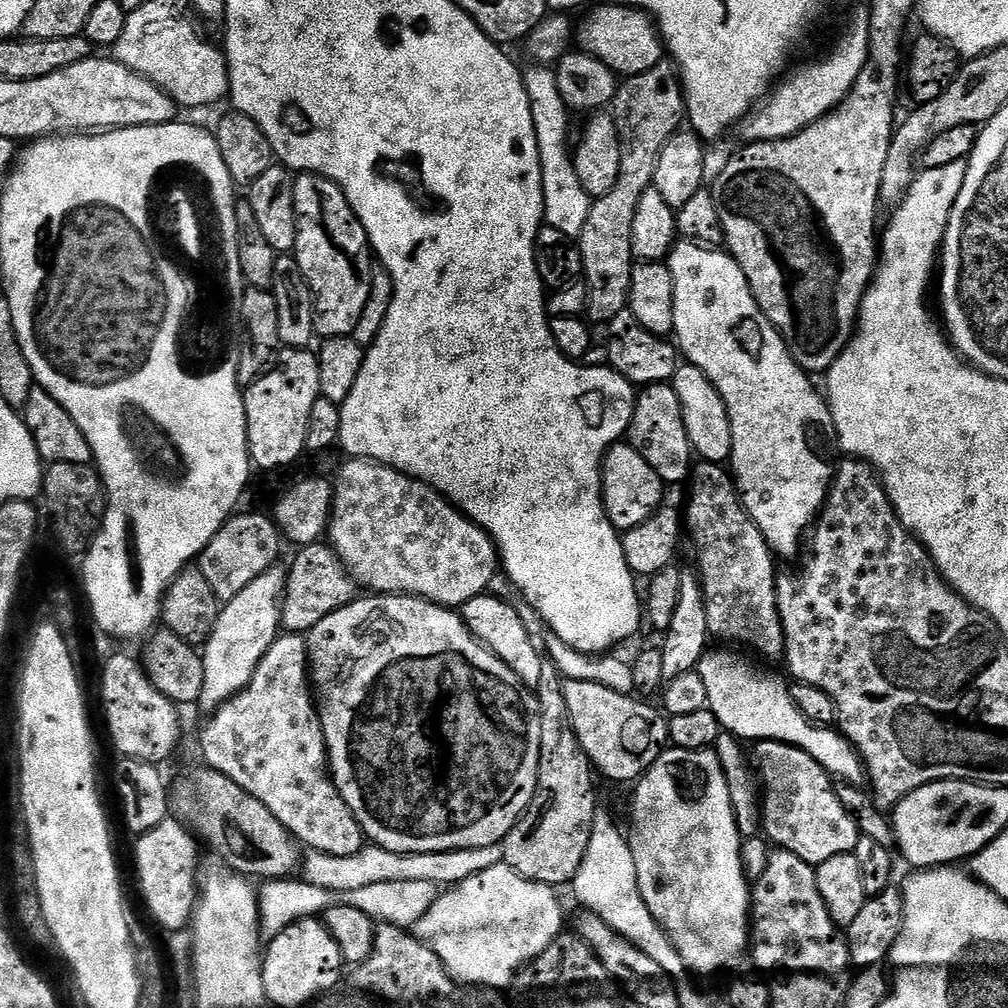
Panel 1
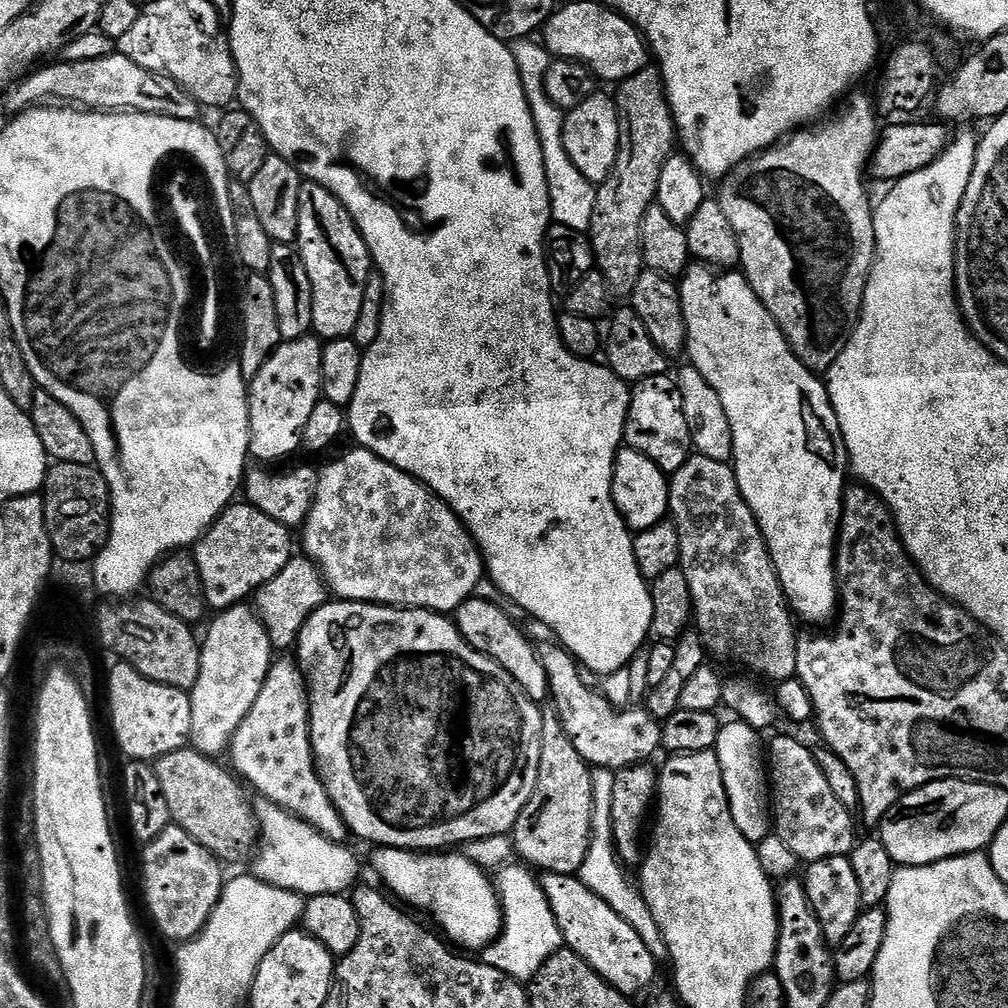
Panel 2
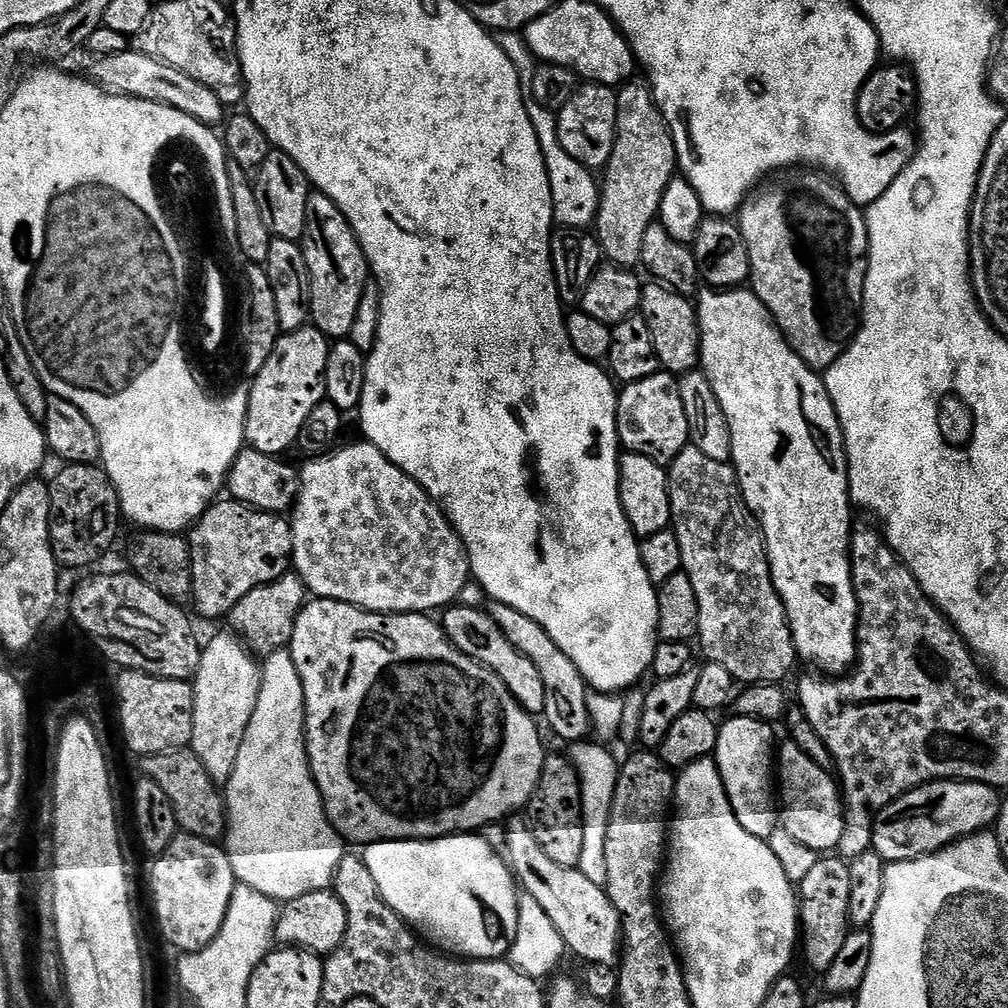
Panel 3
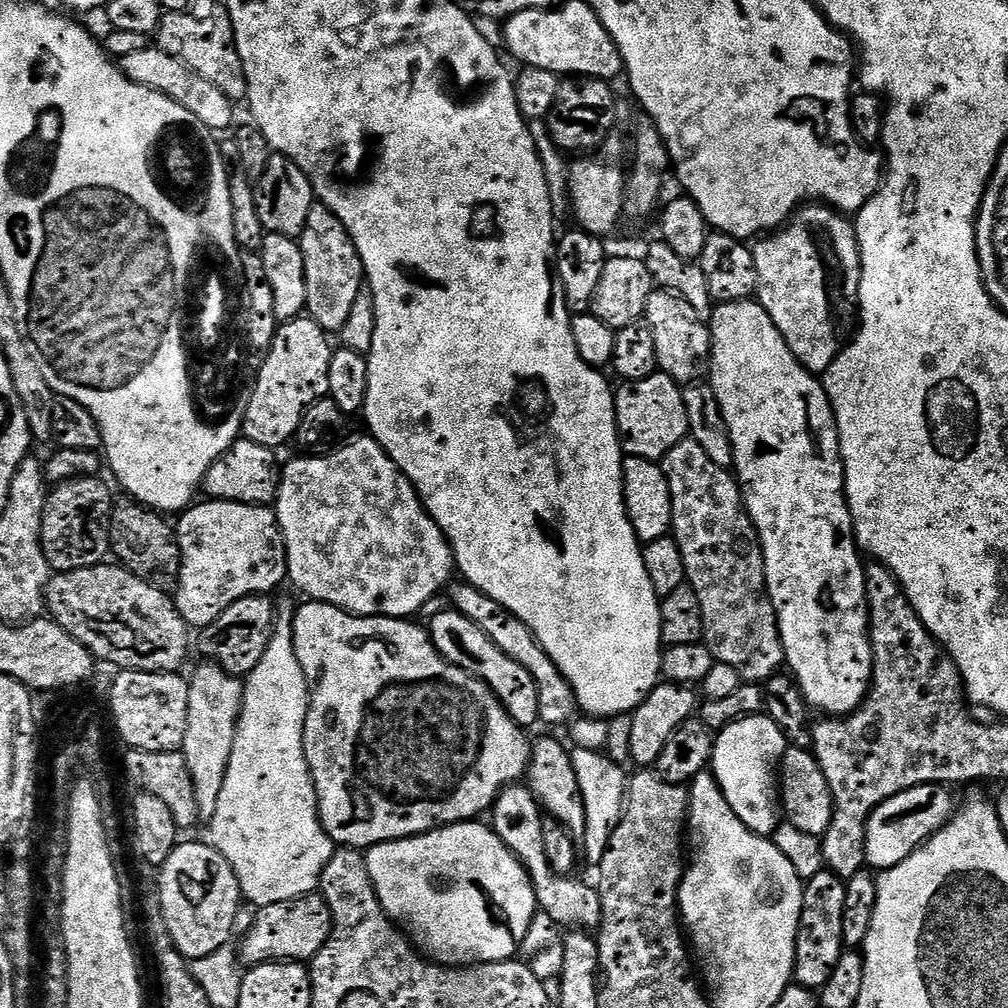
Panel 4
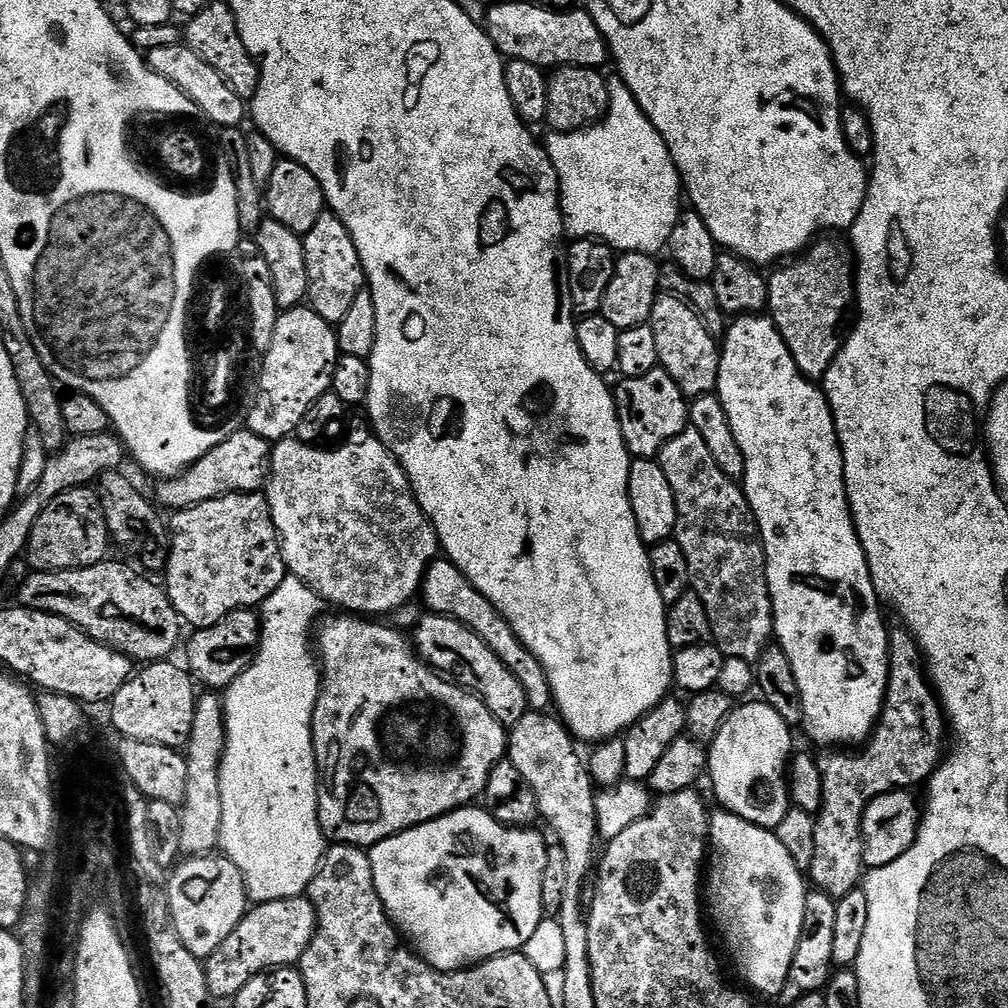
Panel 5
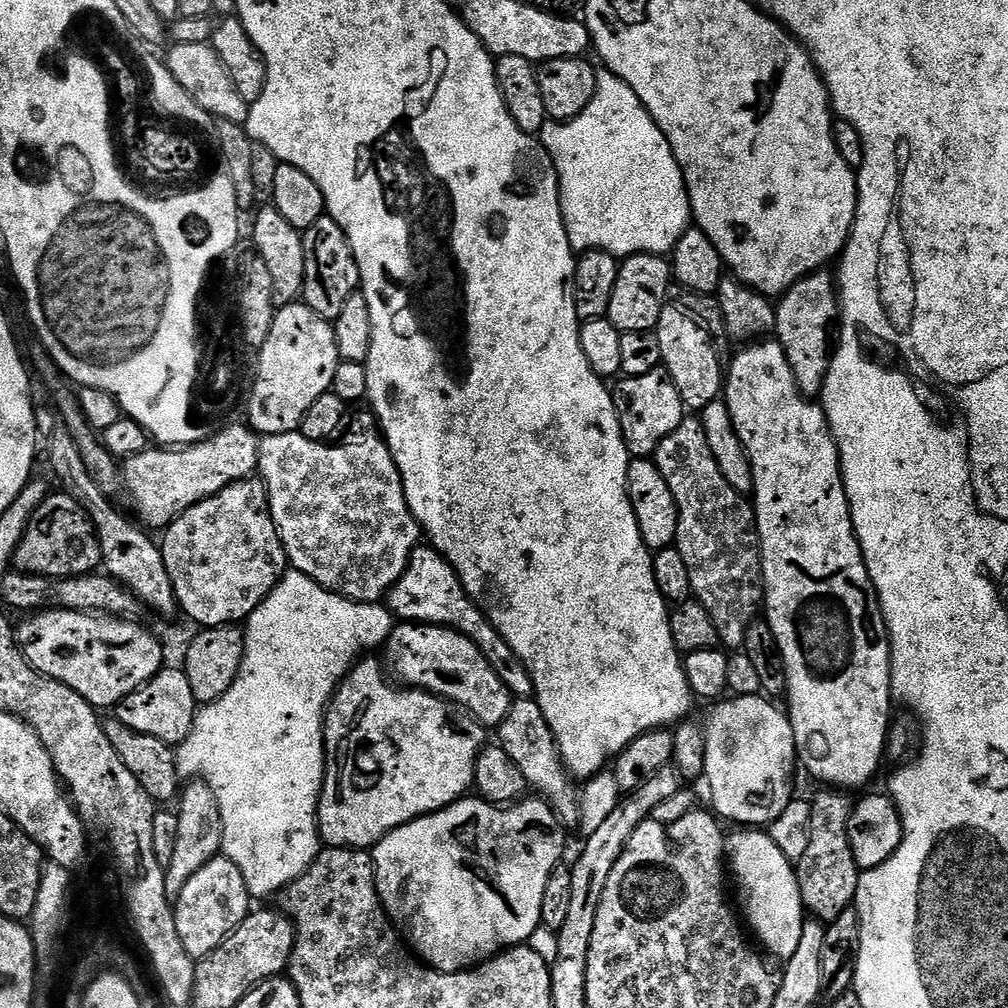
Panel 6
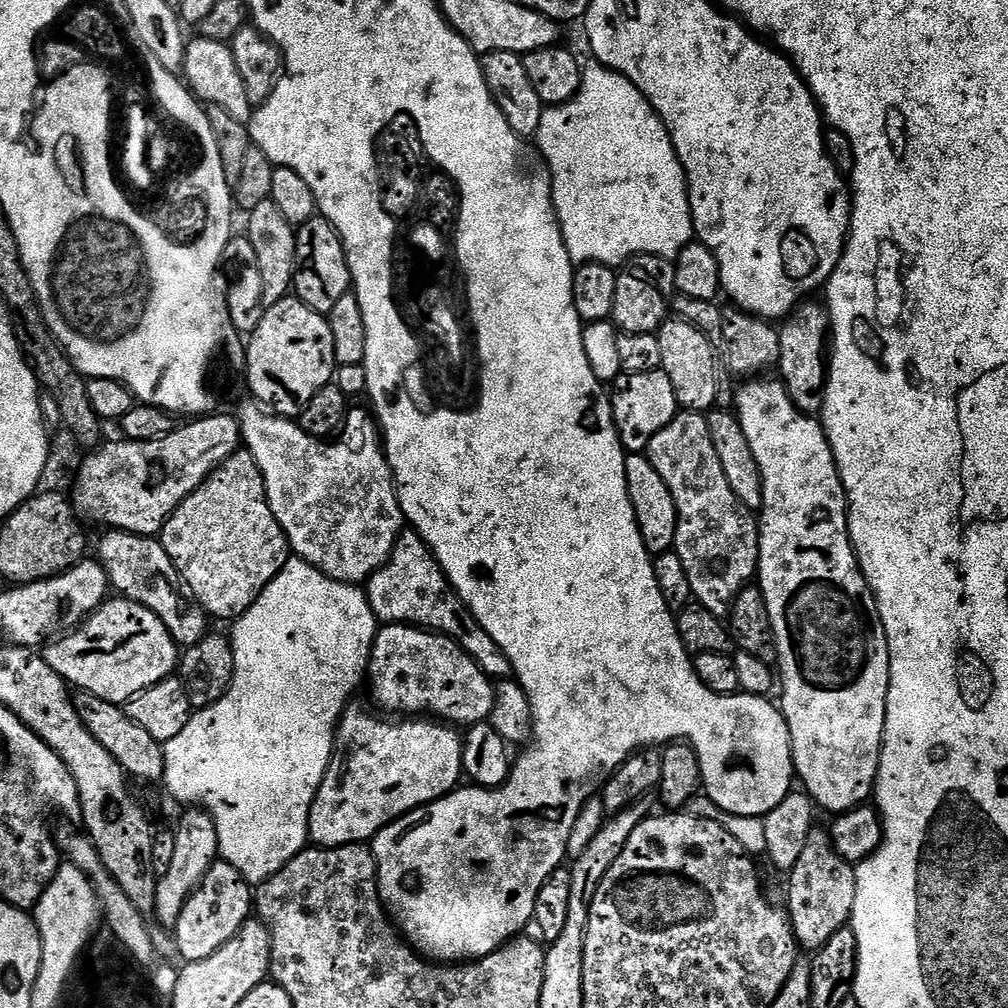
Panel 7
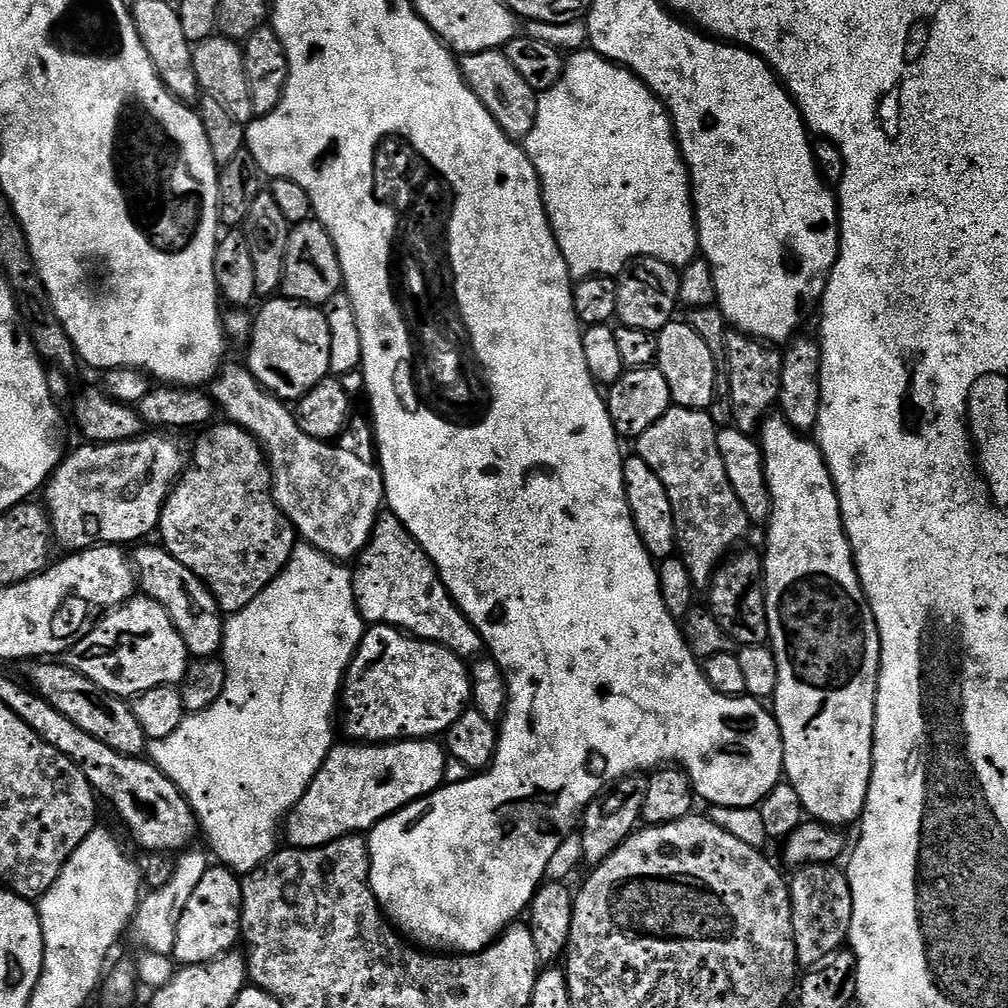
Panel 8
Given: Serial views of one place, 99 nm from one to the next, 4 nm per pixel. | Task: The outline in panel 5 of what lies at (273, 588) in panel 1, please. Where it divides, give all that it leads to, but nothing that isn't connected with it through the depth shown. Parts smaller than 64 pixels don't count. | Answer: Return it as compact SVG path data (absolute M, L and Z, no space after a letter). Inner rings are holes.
M210 692L204 695L197 699L194 730L190 730L190 738L186 745L186 798L184 803L179 805L182 818L180 851L188 858L215 853L220 842L222 826L220 760L224 756L226 742L223 701Z

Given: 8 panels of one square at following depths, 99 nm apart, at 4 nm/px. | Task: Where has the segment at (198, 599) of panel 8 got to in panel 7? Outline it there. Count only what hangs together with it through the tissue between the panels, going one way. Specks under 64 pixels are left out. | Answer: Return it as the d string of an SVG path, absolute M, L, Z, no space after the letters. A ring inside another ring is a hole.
M108 530L105 533L100 540L98 562L104 567L107 583L111 587L113 584L120 591L117 593L122 594L123 599L138 602L154 614L158 614L158 618L162 618L166 630L170 630L177 645L189 648L202 642L202 638L210 632L208 611L189 599L182 591L180 571L174 566L170 554L166 554L159 539L115 530Z

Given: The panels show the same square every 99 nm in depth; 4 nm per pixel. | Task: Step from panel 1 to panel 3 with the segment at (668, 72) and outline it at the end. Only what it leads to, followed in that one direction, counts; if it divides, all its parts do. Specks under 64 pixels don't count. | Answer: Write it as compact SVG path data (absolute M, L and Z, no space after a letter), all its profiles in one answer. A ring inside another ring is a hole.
M633 78L621 85L619 85L616 92L616 141L612 147L612 157L608 159L607 168L603 169L602 176L604 176L604 182L599 185L599 208L596 212L594 221L594 235L600 242L601 253L605 257L608 256L613 265L621 268L632 268L633 266L640 264L640 255L642 254L642 234L646 234L646 230L654 223L660 214L660 202L662 194L669 181L671 181L678 172L678 165L676 163L676 147L672 141L672 131L669 130L667 122L664 121L664 115L660 113L660 107L656 105L656 99L652 96L652 89L648 87L647 83L638 82L639 79Z

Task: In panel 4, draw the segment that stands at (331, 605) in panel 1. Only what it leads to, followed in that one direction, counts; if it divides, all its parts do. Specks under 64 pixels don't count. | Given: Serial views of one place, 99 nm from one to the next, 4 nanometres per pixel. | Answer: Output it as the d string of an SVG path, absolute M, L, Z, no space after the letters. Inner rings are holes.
M268 594L238 598L238 602L231 604L210 626L199 629L200 652L204 658L231 676L247 678L254 666L262 662L262 654L266 654L266 646L270 646L272 632L276 629L278 608L275 603L272 605L272 599Z

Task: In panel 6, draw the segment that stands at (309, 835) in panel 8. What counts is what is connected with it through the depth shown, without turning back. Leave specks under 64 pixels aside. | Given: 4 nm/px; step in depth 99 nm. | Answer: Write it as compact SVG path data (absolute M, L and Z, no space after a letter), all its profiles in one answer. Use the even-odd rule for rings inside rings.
M361 659L358 666L353 667L351 673L345 676L343 684L337 688L335 697L329 700L326 709L326 779L324 789L320 791L320 805L316 807L316 823L320 829L321 841L330 848L371 850L380 843L380 839L387 832L393 832L398 826L409 824L419 816L427 816L429 812L437 812L439 808L449 808L465 795L464 788L473 787L472 765L475 764L482 747L481 725L475 723L463 708L449 704L446 700L434 698L431 692L423 690L392 692L391 686L384 684L385 669L376 668L375 662L368 659Z

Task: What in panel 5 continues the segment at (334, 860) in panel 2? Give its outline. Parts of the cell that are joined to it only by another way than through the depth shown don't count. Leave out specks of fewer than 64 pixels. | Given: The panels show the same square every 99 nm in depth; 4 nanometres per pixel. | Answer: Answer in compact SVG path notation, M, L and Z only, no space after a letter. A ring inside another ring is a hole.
M285 575L284 580L266 598L262 605L262 623L260 625L260 646L256 650L256 657L248 665L248 669L223 693L224 724L226 726L226 742L224 743L224 756L220 760L220 789L222 790L222 826L220 827L219 847L223 855L227 856L234 866L244 875L244 885L248 891L249 901L256 904L265 904L271 900L285 900L295 896L303 896L307 893L316 877L316 871L320 869L320 863L324 861L326 851L326 837L320 829L318 818L318 765L316 763L316 751L312 741L312 719L314 718L314 706L320 700L320 681L322 669L318 663L317 653L314 651L314 628L312 623L320 616L320 611L325 611L326 605L318 594L307 584L301 582L297 576Z

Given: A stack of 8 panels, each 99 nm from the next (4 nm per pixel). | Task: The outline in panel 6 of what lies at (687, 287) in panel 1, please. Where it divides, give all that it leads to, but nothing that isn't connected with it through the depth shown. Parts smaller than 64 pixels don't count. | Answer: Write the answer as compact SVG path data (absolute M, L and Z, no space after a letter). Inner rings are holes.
M775 338L765 339L763 342L753 342L739 349L740 353L732 360L732 365L727 365L726 368L726 403L730 410L730 418L734 418L734 430L738 434L738 438L742 442L742 446L748 455L748 461L752 467L752 492L756 501L754 507L756 509L756 533L760 535L760 565L764 571L764 602L762 605L763 611L768 611L766 615L766 623L770 626L770 630L776 639L776 648L780 651L780 656L784 659L784 669L786 670L786 678L788 679L788 690L786 693L786 701L788 700L788 708L786 707L786 715L792 721L792 729L794 730L794 742L796 743L796 754L799 763L804 764L804 768L816 780L821 780L821 785L831 786L836 790L852 790L848 788L860 788L863 784L868 784L876 776L876 771L880 768L880 759L885 759L886 749L888 747L888 733L890 731L890 721L892 716L892 704L894 705L894 697L892 694L892 645L888 643L888 628L884 625L884 616L880 613L880 602L876 598L876 590L872 586L872 580L868 576L866 570L866 562L864 561L864 552L860 549L860 543L856 537L856 531L852 525L852 515L850 514L850 506L846 498L846 490L844 489L844 480L840 476L840 452L836 448L836 440L832 436L832 431L828 425L828 419L824 413L823 407L815 399L803 396L798 390L798 386L794 382L794 374L790 370L790 362L786 358L786 354L782 350L779 340Z

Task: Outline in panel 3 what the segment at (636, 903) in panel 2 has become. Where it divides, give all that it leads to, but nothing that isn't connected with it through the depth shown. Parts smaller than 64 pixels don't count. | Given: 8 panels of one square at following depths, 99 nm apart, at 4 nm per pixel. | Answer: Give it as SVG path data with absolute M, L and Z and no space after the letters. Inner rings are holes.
M576 742L571 745L571 748L570 759L580 779L580 812L584 815L582 858L579 869L582 874L586 874L586 878L590 878L590 882L604 886L608 882L606 878L606 826L610 818L620 764L608 753L611 751L603 744Z

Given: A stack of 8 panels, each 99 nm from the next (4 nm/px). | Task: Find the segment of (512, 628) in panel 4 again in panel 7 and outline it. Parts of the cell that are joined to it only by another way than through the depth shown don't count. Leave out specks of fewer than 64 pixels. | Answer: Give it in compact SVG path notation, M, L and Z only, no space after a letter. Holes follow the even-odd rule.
M405 530L400 533L390 558L374 575L368 577L366 595L377 621L384 624L411 624L449 636L466 650L466 654L470 654L470 658L474 658L474 662L478 662L487 676L497 681L512 676L512 667L506 654L502 654L498 642L494 642L494 638L482 630L478 618L474 618L472 611L461 602L440 568L440 563L428 548L428 543L417 532Z

